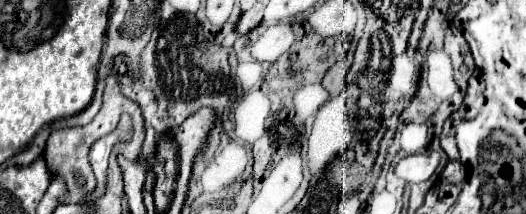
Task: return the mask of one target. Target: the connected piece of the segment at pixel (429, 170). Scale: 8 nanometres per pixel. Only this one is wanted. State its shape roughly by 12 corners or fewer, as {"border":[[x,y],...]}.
{"border":[[436,151],[408,155],[396,175],[422,183],[436,171]]}

